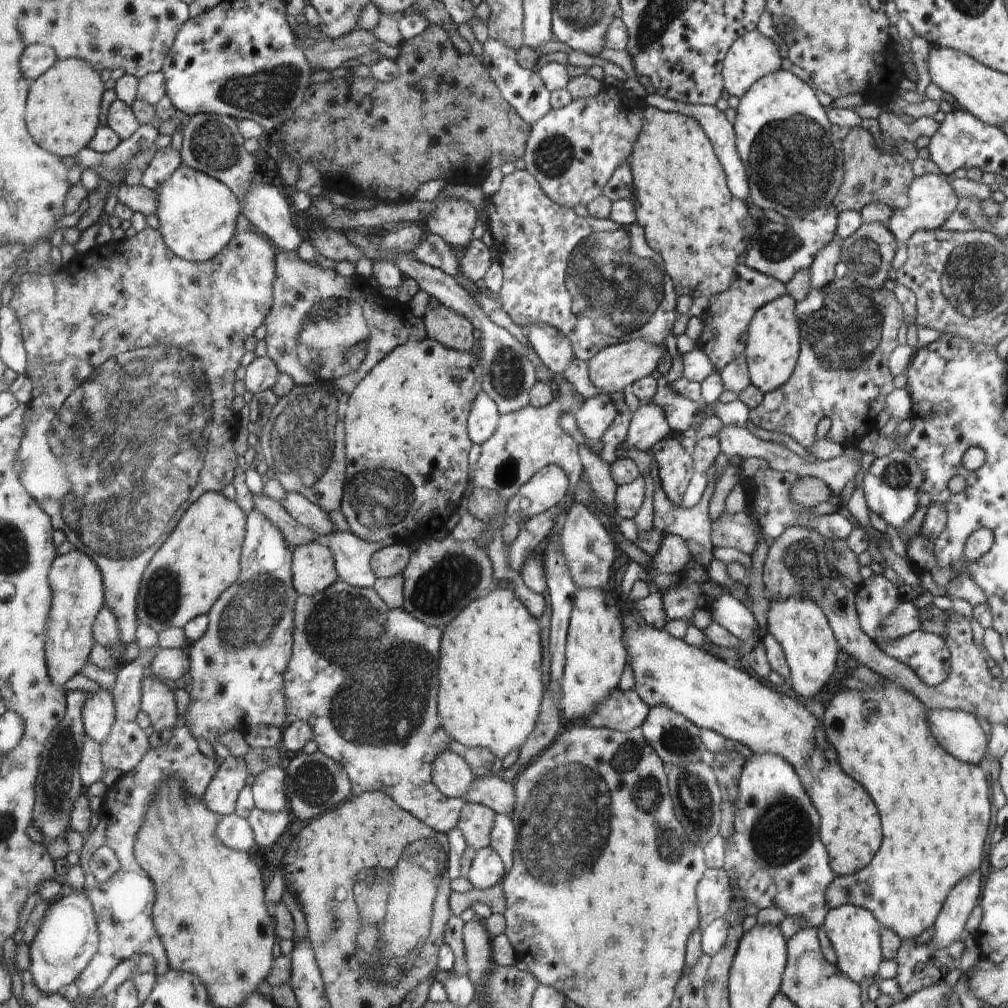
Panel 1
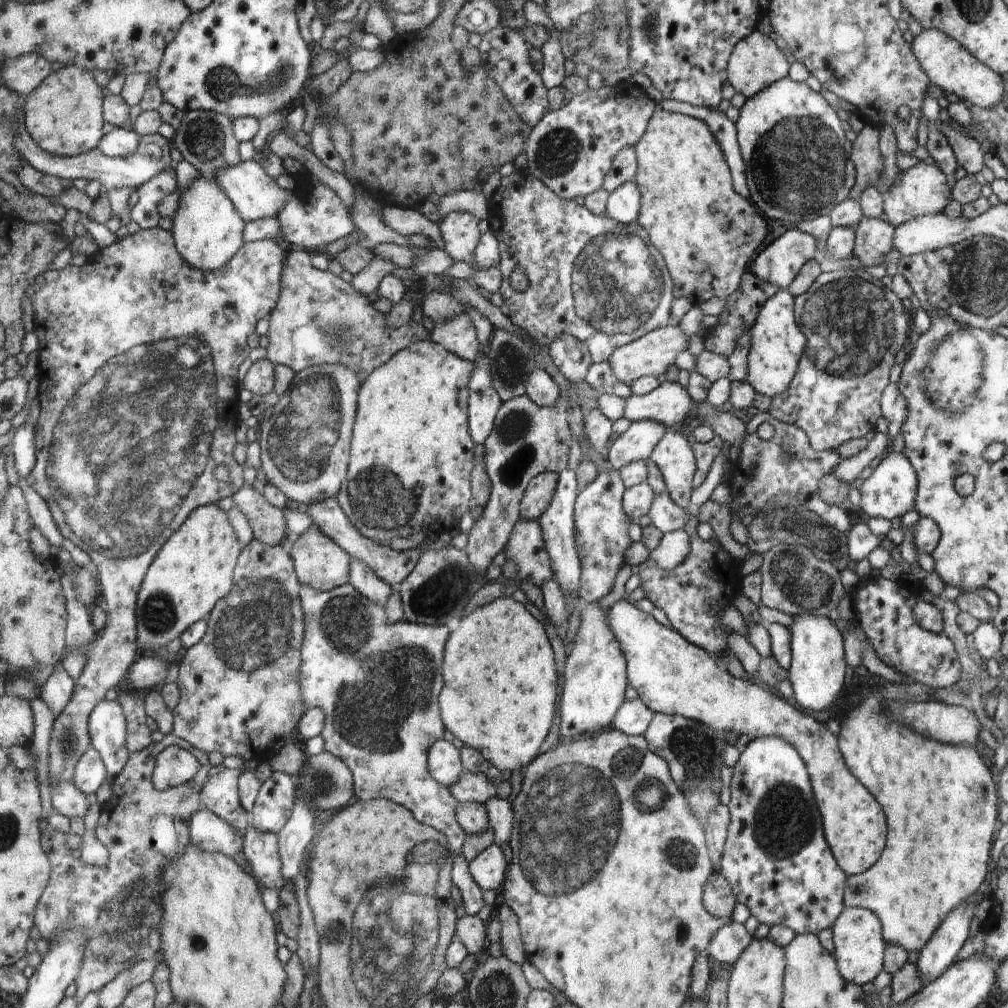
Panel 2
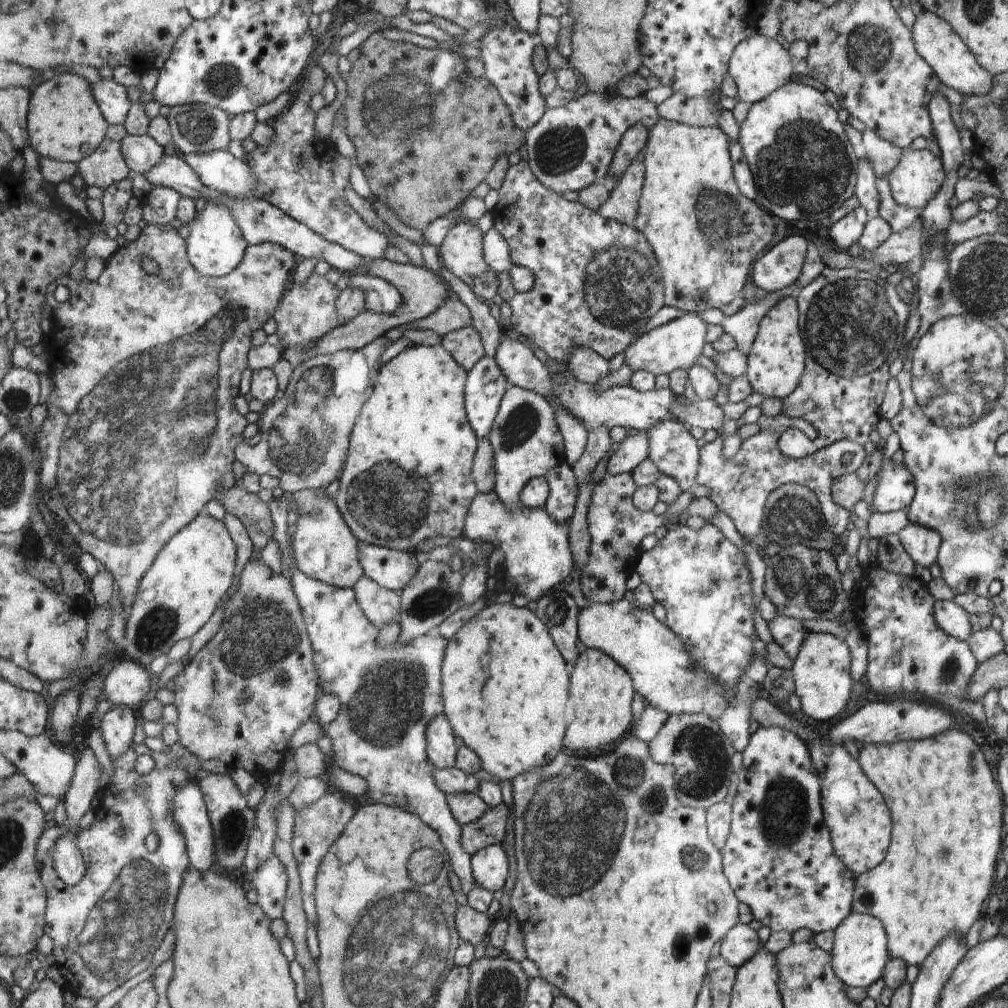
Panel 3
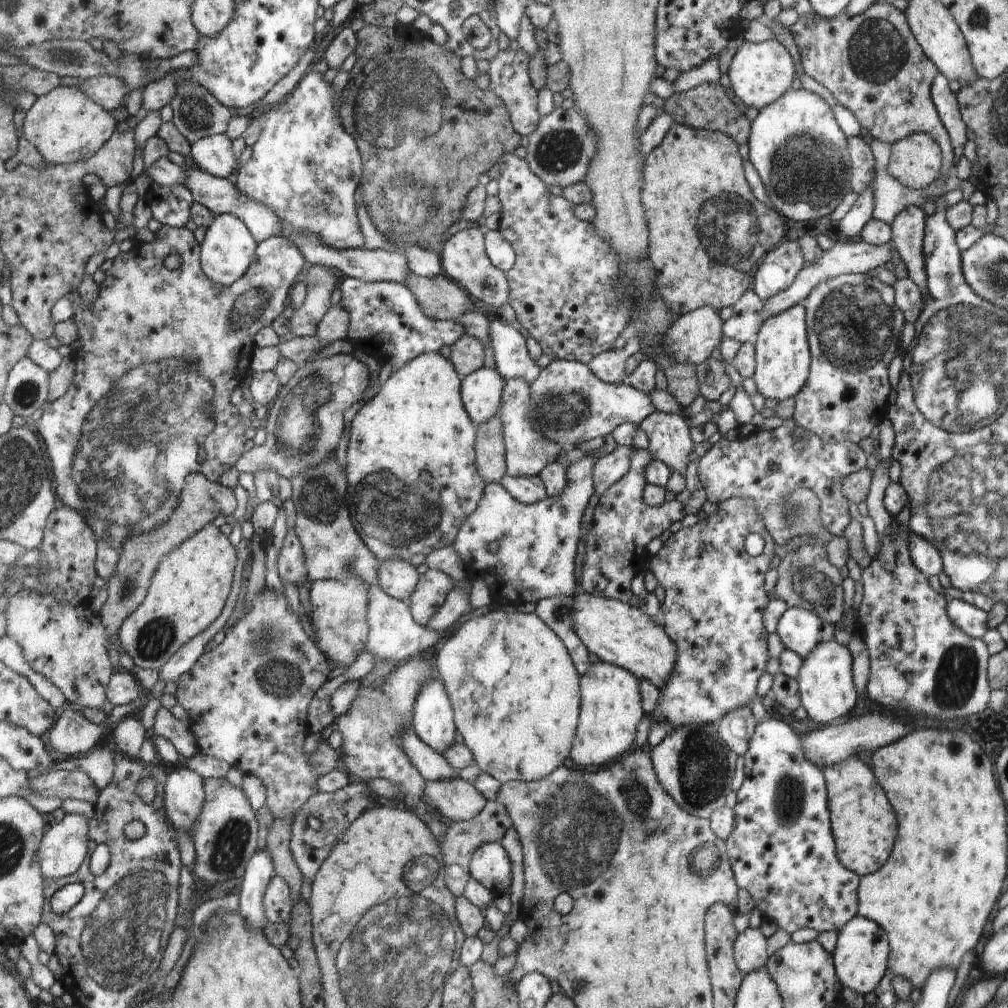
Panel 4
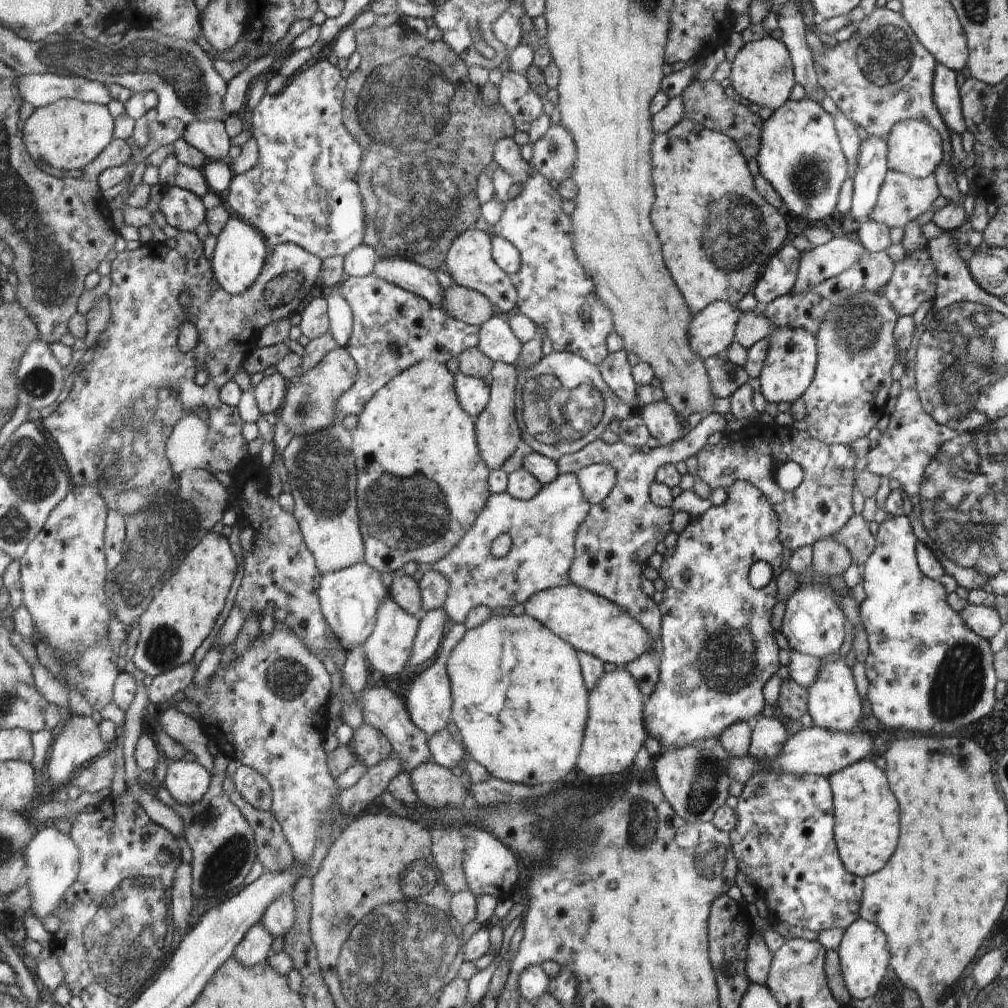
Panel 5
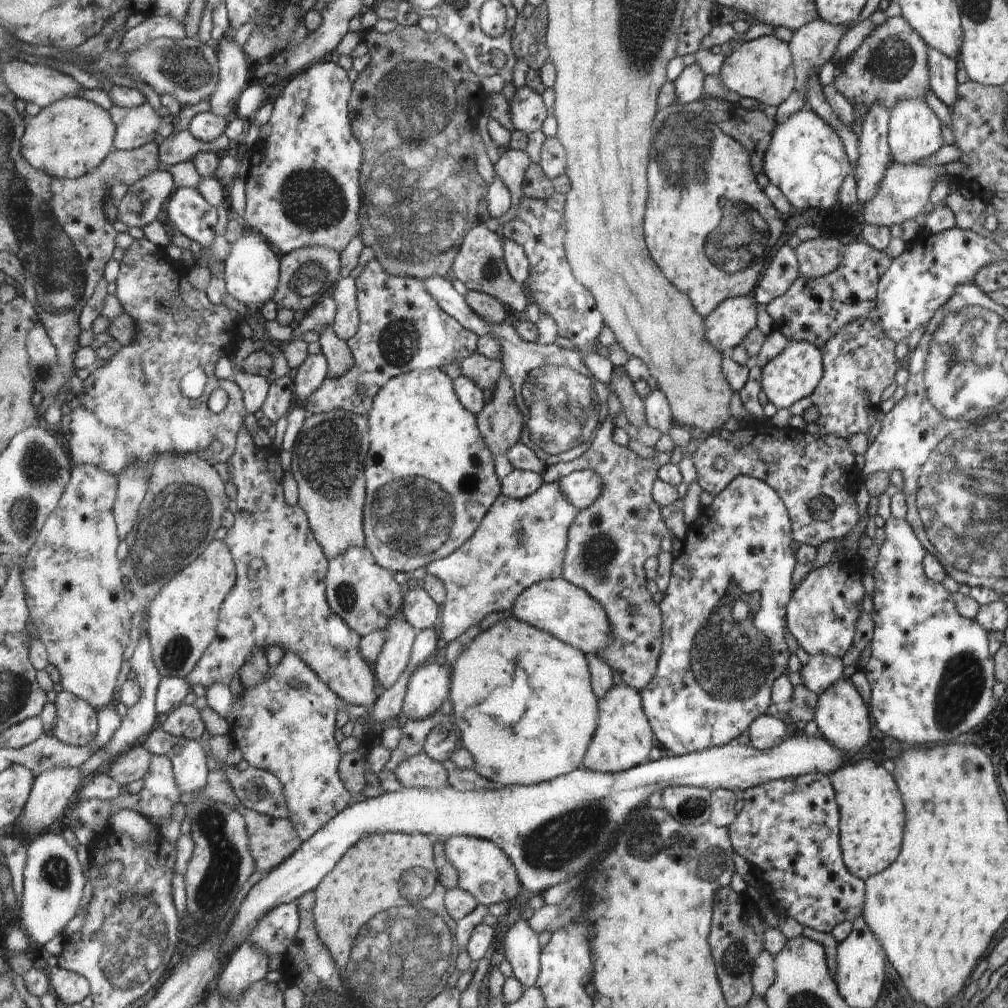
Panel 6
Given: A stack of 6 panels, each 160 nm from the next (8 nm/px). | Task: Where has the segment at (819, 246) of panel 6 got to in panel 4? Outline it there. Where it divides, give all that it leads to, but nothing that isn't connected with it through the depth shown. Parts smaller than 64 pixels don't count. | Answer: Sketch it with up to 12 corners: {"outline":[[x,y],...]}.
{"outline":[[840,239],[798,278],[763,301],[765,321],[826,279],[890,266],[892,244]]}

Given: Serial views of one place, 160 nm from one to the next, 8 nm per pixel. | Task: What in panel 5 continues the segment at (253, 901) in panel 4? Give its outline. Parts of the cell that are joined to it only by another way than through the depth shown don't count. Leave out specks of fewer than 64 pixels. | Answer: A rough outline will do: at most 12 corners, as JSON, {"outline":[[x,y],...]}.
{"outline":[[257,920],[235,948],[243,965],[266,961],[273,936]]}

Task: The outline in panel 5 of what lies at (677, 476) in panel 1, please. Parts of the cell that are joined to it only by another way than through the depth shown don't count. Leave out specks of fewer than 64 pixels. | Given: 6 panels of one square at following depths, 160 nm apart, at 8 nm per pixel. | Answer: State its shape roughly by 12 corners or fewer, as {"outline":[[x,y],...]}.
{"outline":[[665,400],[641,406],[658,447],[684,436],[684,422]]}

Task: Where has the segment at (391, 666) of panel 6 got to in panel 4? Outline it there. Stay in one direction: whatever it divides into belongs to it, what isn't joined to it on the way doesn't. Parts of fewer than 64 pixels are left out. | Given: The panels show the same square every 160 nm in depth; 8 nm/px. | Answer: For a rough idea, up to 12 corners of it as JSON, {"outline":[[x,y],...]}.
{"outline":[[369,585],[366,649],[399,664],[445,630],[416,623],[408,602]]}

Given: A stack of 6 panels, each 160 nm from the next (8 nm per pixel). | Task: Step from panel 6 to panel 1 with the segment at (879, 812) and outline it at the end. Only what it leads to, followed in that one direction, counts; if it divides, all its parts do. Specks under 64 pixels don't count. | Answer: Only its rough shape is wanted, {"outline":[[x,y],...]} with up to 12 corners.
{"outline":[[624,624],[634,690],[795,768],[839,877],[883,839],[822,722],[731,663]]}

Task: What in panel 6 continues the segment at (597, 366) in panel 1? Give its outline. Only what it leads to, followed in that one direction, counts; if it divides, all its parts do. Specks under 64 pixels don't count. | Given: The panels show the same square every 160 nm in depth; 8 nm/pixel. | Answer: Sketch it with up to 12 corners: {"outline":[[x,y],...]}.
{"outline":[[734,296],[706,317],[722,354],[757,327],[754,296]]}

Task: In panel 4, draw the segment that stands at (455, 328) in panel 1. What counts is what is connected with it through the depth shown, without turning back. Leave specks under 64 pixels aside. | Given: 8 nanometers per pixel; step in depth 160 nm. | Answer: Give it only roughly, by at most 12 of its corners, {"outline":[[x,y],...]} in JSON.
{"outline":[[464,333],[449,358],[461,378],[484,364],[481,340]]}

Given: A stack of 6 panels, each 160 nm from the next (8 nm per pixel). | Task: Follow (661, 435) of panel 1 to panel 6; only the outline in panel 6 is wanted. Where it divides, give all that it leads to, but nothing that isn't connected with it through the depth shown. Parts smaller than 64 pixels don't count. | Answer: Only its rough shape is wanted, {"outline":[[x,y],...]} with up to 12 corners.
{"outline":[[592,470],[574,471],[558,484],[579,511],[595,504],[603,480]]}

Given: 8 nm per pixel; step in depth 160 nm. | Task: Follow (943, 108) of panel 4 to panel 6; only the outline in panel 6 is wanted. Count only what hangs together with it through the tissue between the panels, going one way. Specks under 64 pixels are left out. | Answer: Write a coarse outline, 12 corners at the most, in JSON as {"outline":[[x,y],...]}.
{"outline":[[928,47],[930,89],[956,102],[957,62]]}

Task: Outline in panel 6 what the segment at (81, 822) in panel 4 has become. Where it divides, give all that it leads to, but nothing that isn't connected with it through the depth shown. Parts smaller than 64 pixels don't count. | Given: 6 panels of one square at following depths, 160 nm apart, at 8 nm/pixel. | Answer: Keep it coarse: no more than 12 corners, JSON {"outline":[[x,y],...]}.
{"outline":[[47,832],[27,850],[19,922],[34,948],[63,935],[90,880]]}

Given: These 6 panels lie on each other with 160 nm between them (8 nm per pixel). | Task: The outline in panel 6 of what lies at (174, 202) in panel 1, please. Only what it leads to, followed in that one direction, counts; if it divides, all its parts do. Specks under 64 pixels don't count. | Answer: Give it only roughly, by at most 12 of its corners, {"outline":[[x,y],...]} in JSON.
{"outline":[[254,234],[231,244],[226,290],[266,314],[280,286],[278,256]]}

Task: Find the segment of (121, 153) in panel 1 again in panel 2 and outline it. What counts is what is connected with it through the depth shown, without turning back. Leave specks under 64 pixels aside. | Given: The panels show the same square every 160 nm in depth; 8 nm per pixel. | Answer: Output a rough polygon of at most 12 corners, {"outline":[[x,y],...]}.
{"outline":[[26,126],[17,147],[35,169],[138,190],[172,169],[172,139],[143,136],[136,152],[75,157],[42,148]]}

